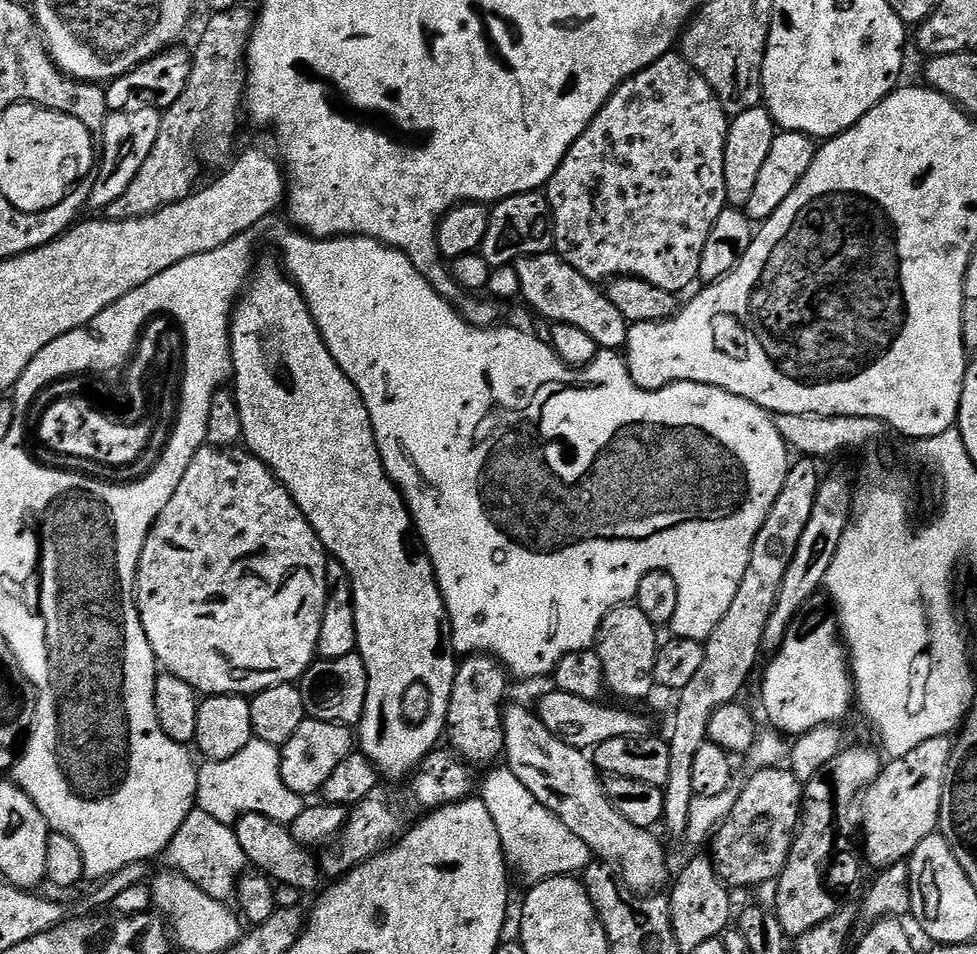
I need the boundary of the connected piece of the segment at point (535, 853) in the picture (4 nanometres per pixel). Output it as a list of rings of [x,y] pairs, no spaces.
[[[507,766],[496,767],[491,769],[493,772],[484,780],[482,799],[486,810],[490,810],[490,818],[494,818],[494,826],[498,826],[498,838],[509,865],[515,871],[517,868],[528,882],[583,873],[594,860],[586,842],[582,842],[578,834],[566,830],[566,822],[542,806],[542,802],[538,802],[538,798],[534,798],[534,794],[530,794],[530,790],[526,790],[518,778],[514,778]]]

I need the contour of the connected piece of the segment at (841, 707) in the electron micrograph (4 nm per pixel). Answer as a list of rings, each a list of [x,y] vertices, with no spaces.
[[[817,594],[808,600],[802,610],[790,622],[790,630],[786,634],[782,646],[771,657],[768,669],[764,672],[764,685],[760,688],[760,696],[764,699],[764,712],[773,729],[781,734],[795,738],[823,724],[836,724],[848,716],[848,711],[854,708],[854,689],[848,666],[848,654],[840,635],[840,629],[835,619],[828,618],[821,624],[816,624],[808,632],[808,620],[815,616],[824,616],[830,612],[830,604],[823,595]]]

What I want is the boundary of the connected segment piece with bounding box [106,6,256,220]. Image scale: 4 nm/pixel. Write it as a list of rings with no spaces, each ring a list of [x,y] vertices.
[[[247,6],[227,8],[221,12],[213,11],[211,15],[200,32],[196,49],[191,49],[192,69],[186,82],[186,90],[182,90],[174,106],[163,109],[158,126],[158,142],[154,142],[154,150],[150,150],[146,162],[142,162],[142,170],[134,174],[134,182],[126,186],[126,194],[121,194],[119,198],[114,198],[114,202],[110,202],[106,210],[107,219],[142,218],[184,200],[193,195],[194,189],[201,183],[200,175],[204,168],[216,168],[220,163],[223,165],[233,155],[232,139],[236,136],[240,116],[242,120],[242,105],[246,100],[246,49],[248,39],[252,36],[252,28],[256,25],[256,16],[253,9],[251,12]]]

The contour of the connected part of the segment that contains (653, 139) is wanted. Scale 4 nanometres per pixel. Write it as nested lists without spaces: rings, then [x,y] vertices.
[[[679,51],[667,52],[658,62],[646,66],[638,74],[634,74],[614,90],[614,94],[602,106],[602,110],[586,126],[586,130],[570,146],[566,158],[554,170],[554,174],[546,185],[548,204],[552,207],[552,225],[556,235],[555,253],[574,266],[578,274],[593,282],[611,282],[617,276],[633,276],[642,282],[650,282],[650,286],[662,286],[662,290],[683,294],[692,283],[700,280],[702,266],[702,250],[706,246],[706,238],[710,238],[710,230],[714,230],[714,222],[718,222],[718,214],[722,214],[728,199],[726,198],[726,162],[724,161],[724,140],[728,136],[730,117],[722,110],[714,90],[691,66]]]

